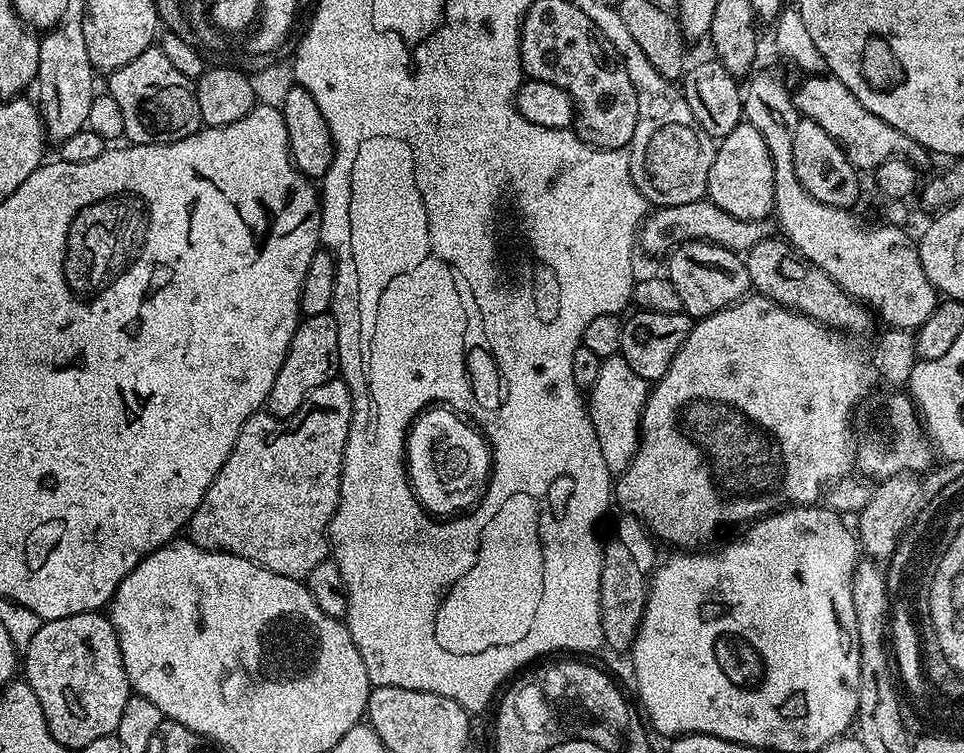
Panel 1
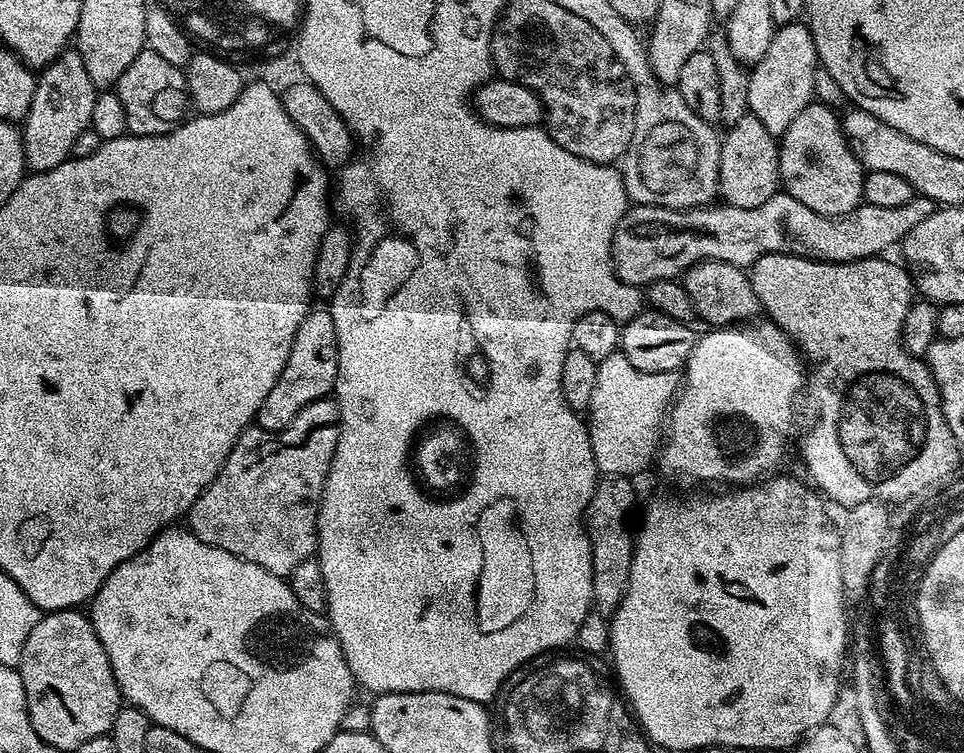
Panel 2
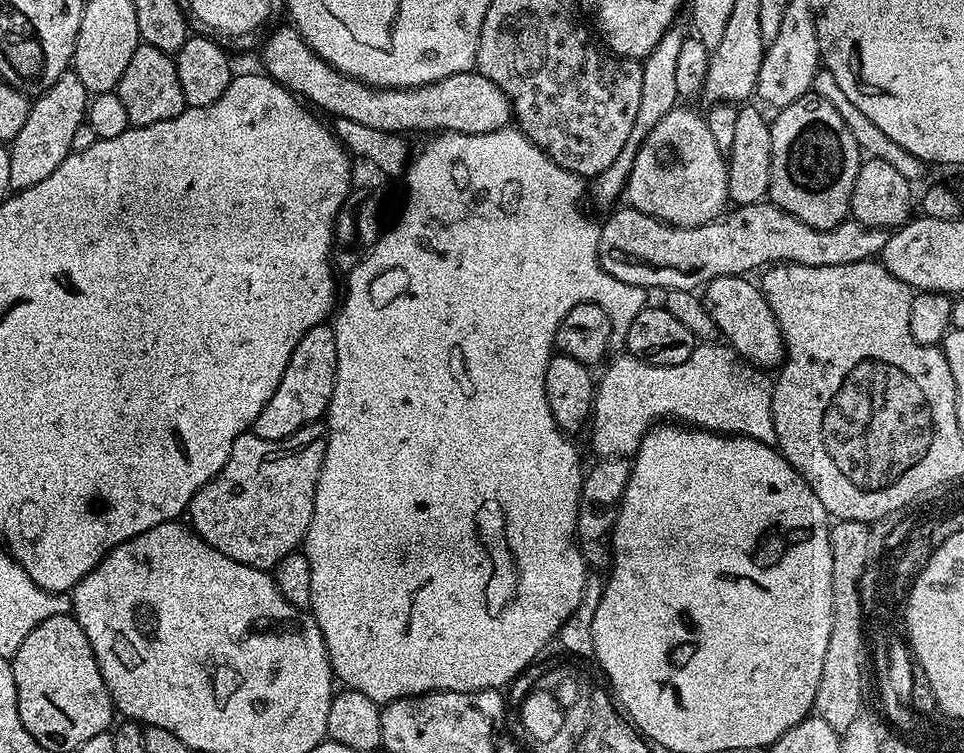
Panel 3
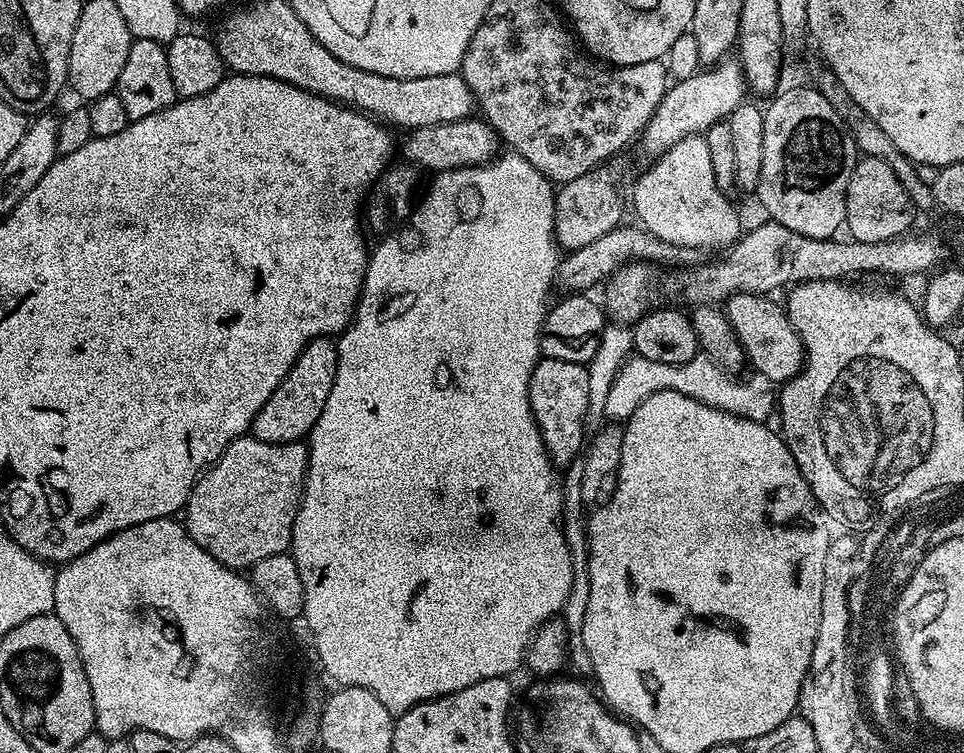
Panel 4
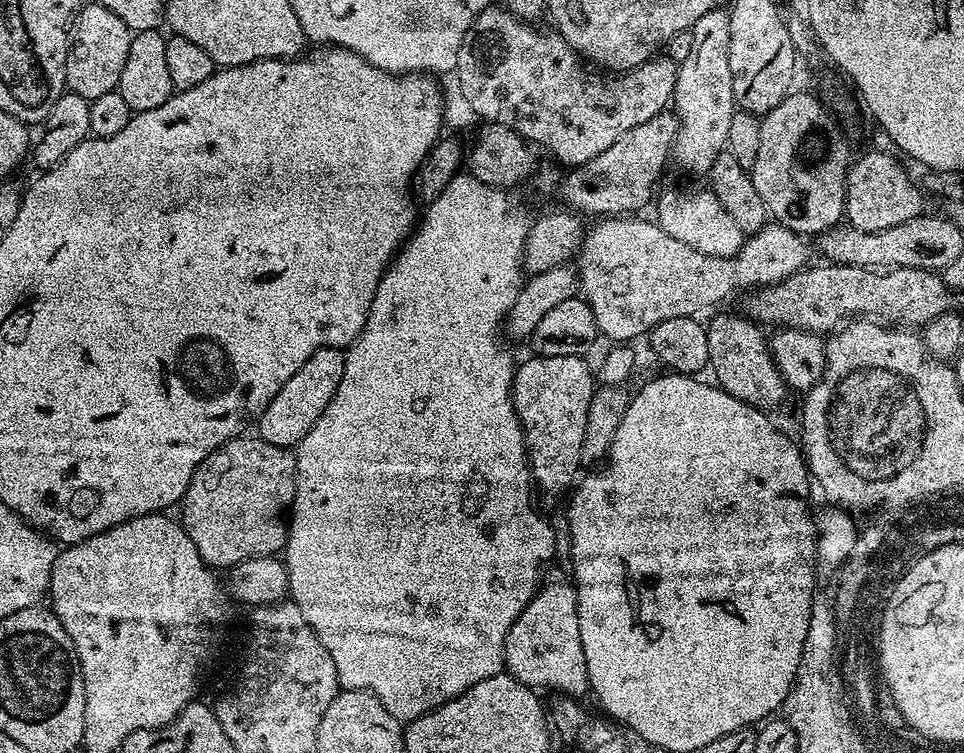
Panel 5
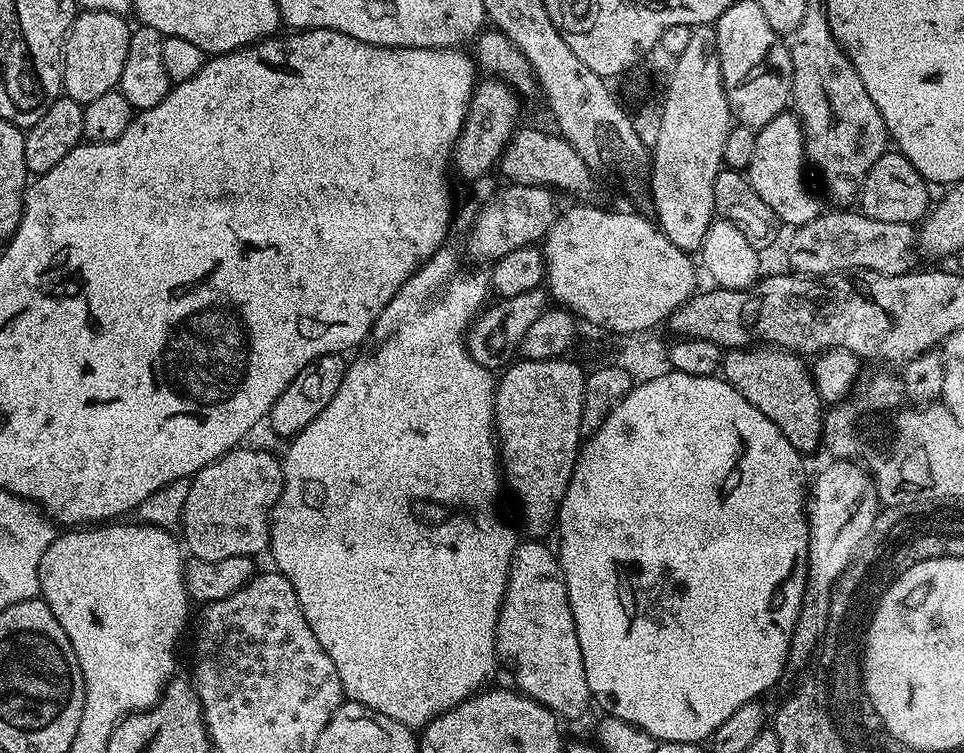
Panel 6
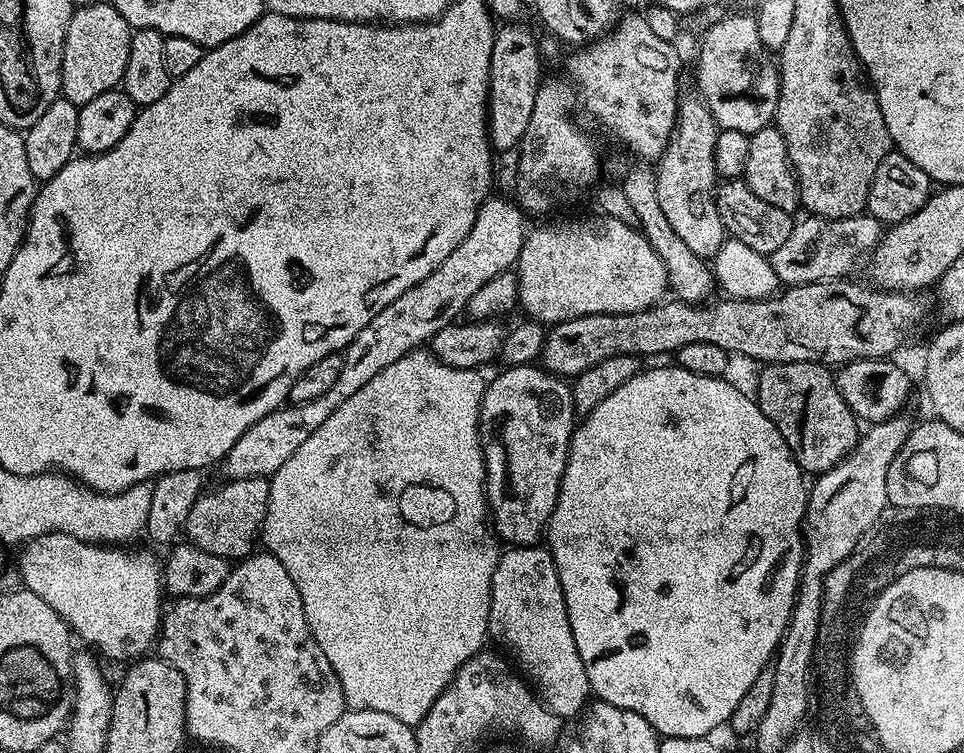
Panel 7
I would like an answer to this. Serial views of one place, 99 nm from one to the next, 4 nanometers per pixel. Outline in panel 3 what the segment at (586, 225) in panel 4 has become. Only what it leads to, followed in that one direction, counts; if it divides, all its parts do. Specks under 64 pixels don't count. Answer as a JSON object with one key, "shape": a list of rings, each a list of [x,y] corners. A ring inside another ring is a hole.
{"shape":[[[673,26],[654,46],[654,50],[643,58],[642,102],[638,106],[638,118],[634,118],[634,130],[630,130],[630,138],[626,138],[626,142],[622,146],[622,154],[618,154],[618,158],[614,158],[614,162],[610,162],[610,166],[606,166],[606,170],[599,172],[590,184],[590,198],[592,196],[598,205],[606,206],[619,195],[620,197],[623,195],[642,142],[650,134],[650,130],[654,130],[654,126],[658,126],[658,122],[662,122],[662,118],[666,118],[666,114],[670,114],[673,108],[677,107],[681,97],[678,94],[674,74],[676,73],[678,54],[682,51],[682,42],[685,38],[686,32],[683,32],[679,26]]]}

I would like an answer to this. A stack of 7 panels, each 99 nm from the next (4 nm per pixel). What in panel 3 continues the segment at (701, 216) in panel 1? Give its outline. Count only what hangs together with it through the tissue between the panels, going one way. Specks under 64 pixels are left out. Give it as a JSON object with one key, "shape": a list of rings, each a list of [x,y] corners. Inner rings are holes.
{"shape":[[[771,202],[758,204],[742,204],[731,211],[697,228],[675,228],[672,224],[664,224],[661,220],[639,212],[631,206],[623,206],[608,221],[600,224],[600,245],[598,258],[602,270],[613,276],[617,284],[638,286],[642,290],[664,288],[663,290],[703,289],[714,278],[723,276],[747,277],[755,268],[763,269],[781,262],[791,262],[802,266],[842,266],[850,262],[862,262],[879,257],[882,246],[886,246],[889,233],[883,228],[867,228],[851,218],[842,221],[830,230],[818,230],[806,226],[789,212],[783,212],[778,205]]]}

